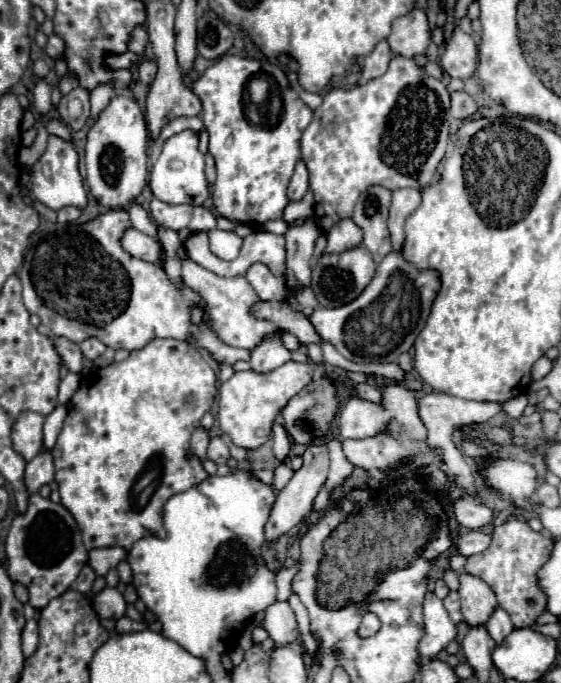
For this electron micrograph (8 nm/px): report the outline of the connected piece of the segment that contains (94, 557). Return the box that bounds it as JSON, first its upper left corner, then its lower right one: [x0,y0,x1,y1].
[90,546,126,576]

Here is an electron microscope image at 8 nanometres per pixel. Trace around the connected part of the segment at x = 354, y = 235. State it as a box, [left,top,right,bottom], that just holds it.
[324,218,362,254]

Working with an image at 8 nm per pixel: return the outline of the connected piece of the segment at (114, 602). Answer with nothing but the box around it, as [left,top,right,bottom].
[94,588,126,620]

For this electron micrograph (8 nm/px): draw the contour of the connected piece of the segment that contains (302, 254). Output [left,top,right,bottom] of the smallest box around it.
[284,220,322,290]

